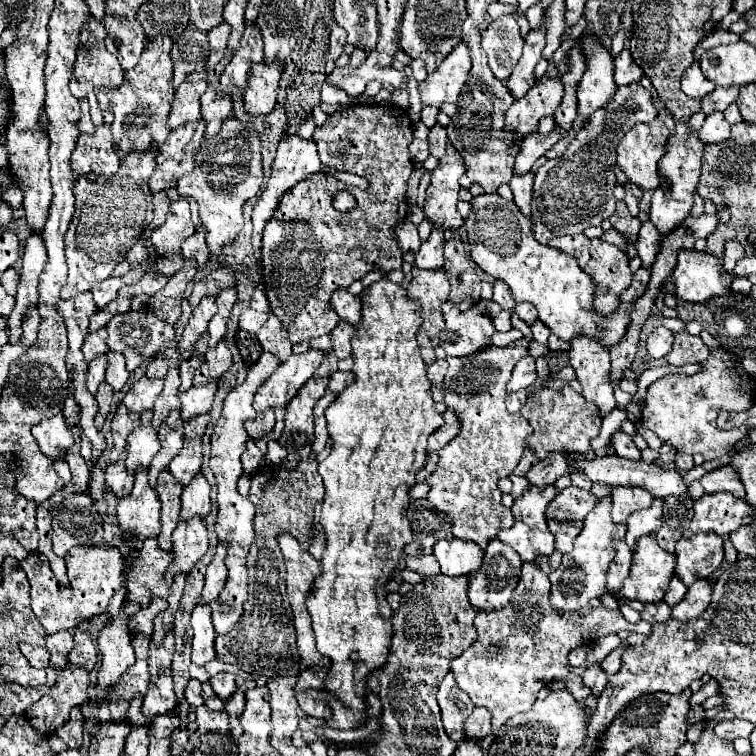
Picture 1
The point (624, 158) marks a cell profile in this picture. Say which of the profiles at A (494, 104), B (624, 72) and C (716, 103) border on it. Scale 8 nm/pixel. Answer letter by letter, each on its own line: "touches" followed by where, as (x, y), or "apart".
A: apart
B: apart
C: apart

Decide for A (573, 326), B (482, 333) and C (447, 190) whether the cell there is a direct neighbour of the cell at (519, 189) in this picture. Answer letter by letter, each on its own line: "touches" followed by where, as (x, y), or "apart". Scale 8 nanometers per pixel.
A: touches (520, 209)
B: apart
C: apart

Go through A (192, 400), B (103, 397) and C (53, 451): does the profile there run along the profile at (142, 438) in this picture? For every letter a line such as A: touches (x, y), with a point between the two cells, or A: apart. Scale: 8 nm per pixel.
A: apart
B: apart
C: apart

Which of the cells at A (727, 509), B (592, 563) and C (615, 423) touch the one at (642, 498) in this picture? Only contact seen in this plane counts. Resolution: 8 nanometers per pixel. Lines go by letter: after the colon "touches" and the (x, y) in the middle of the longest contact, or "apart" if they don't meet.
A: apart
B: touches (610, 514)
C: apart

